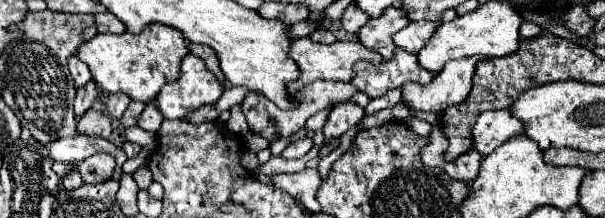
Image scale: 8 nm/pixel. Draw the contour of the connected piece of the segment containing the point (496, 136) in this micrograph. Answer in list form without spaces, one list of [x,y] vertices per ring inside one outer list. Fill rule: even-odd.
[[[507,109],[485,111],[477,117],[477,123],[471,133],[473,149],[485,157],[515,133],[521,133],[521,121],[513,119],[513,115],[509,115]]]

